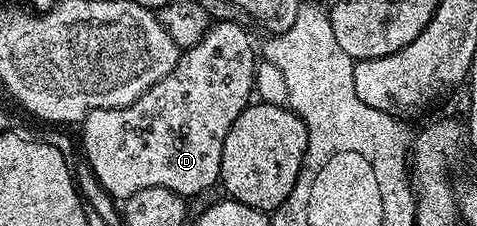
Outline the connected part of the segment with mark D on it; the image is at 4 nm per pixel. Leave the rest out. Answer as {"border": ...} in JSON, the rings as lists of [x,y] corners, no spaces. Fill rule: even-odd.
{"border":[[[213,21],[202,40],[187,47],[176,67],[137,102],[118,110],[91,110],[82,119],[84,158],[112,199],[129,198],[134,192],[142,192],[142,188],[170,188],[175,194],[191,196],[220,182],[222,144],[226,144],[234,120],[249,106],[248,97],[256,82],[258,54],[252,51],[252,38],[247,33],[238,23]]]}

